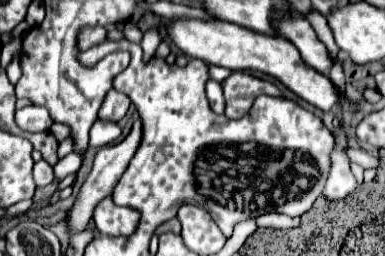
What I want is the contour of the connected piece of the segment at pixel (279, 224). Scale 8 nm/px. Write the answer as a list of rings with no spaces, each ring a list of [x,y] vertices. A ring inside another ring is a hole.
[[[270,212],[258,216],[256,224],[258,227],[286,230],[298,227],[298,218],[292,218],[292,216],[277,212]]]

